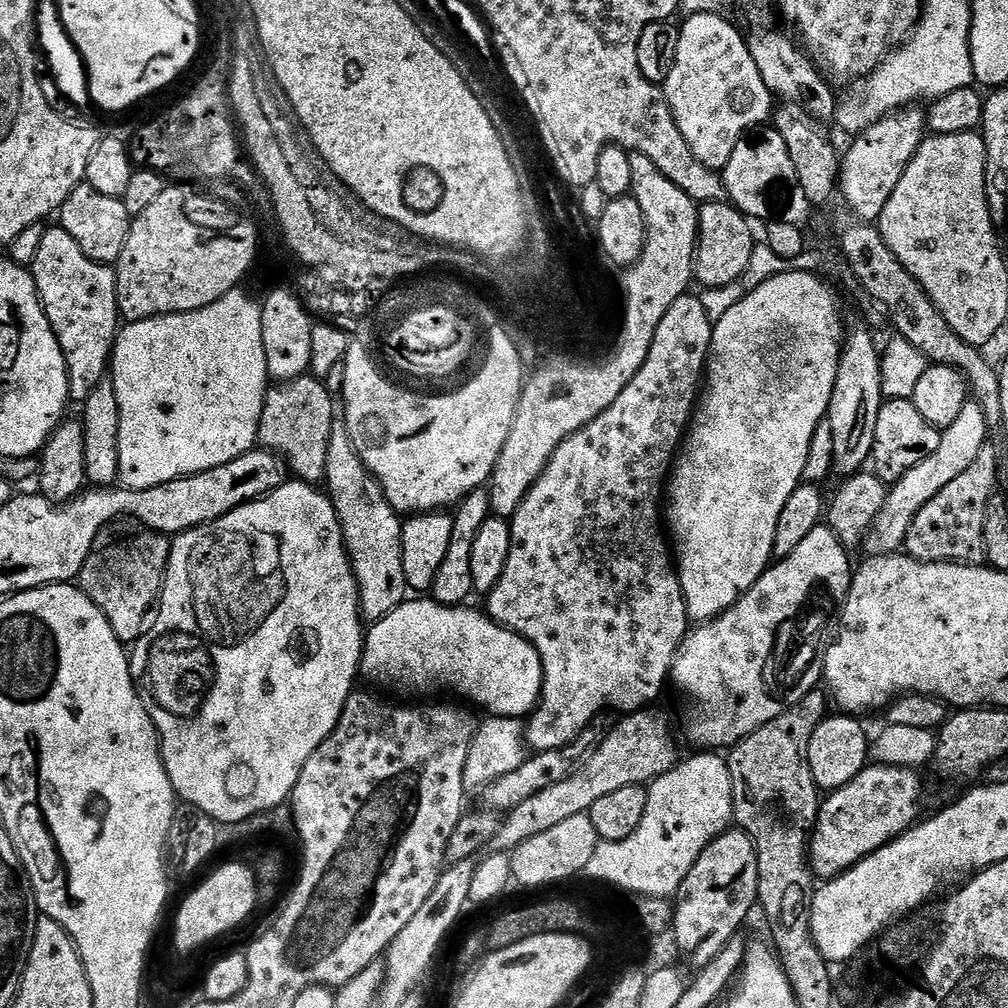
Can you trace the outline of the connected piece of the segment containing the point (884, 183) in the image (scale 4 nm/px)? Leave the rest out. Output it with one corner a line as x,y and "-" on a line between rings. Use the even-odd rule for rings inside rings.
909,106
898,108
888,113
878,122
855,137
856,140
843,153
840,161
839,187
844,192
844,200
860,222
879,221
882,210
886,210
886,202
890,202
890,194
894,194
894,186
910,166
920,143
926,138
926,112
923,107

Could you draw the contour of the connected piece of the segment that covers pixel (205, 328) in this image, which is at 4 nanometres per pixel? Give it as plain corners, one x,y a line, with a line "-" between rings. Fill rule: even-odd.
241,290
228,292
218,302
193,312
179,312
173,316
155,316
149,320
133,320
119,329
116,347
112,349
110,361
110,379
118,394
118,410
120,411
120,429
118,430
118,477
125,488
146,490
150,486
162,486
162,482
174,482
174,478
193,476
206,470
214,470
214,466
226,466
226,462
234,462
242,454
251,452
257,447
258,426
262,418
264,397
270,387
270,377
266,366
266,350
262,346
262,307
256,304

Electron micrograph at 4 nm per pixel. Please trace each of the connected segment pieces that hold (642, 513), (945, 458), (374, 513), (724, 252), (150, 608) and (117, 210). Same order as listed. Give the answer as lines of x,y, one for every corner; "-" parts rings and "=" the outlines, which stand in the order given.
686,294
682,298
678,298
678,302
674,302
674,306
670,306
670,310
666,310
666,318
662,318
662,322
658,322
658,334
654,334
654,342
650,346
650,354
646,358
646,362
642,366
642,370
638,370
638,374
634,374
634,378
630,382
630,386
626,386
626,390
622,390
622,394
618,394
618,398
614,401
614,406
610,406
602,414
598,414
598,418
594,418
594,422
590,422
582,430
578,430
570,438
566,438
566,442
562,442
562,446
558,446
558,450
554,450
554,454
550,458
550,462
546,466
546,470
538,478
538,482
534,482
534,486
526,494
526,498
522,502
522,506
518,506
518,510
510,518
512,533
510,534
510,558
506,558
506,570
502,570
502,578
498,578
498,586
494,586
492,592
487,593
488,608
486,607
487,615
491,616
497,624
501,624
503,628
509,628
512,632
516,632
522,638
526,638
534,646
534,650
538,650
538,654
542,658
542,666
544,667
544,689
540,692
540,702
536,706
535,712
531,713
530,719
526,724
526,744
533,753
538,752
560,752
564,750
571,740
576,740
588,728
588,723
595,718
599,712
604,712
607,708
613,708
614,711
620,712
616,714
627,714
630,712
638,712
649,707
651,700
656,700
660,696
660,691
664,688
664,683
667,685
670,680
672,671
672,663
676,657
676,651
680,649
680,644
684,641
685,636
690,631
690,621
688,618
688,607
686,606
686,598
682,594
682,586
680,585
680,573
674,567
674,556
670,551
669,541
666,539
665,533
662,531
662,497
666,492
666,481
669,479
670,473
674,467
674,461
678,456
678,449
681,447
682,441
686,436
686,429
689,427
690,421
694,415
694,409
698,404
698,395
696,396
696,387
701,387
702,377
706,372
708,363
708,353
712,350
712,330
714,327
713,317
710,315
709,305
699,300
693,294
=
970,402
962,406
962,411
950,426
946,426
940,433
940,445
930,458
922,458
914,470
906,470
902,478
898,478
889,487
888,497
882,506
882,514
874,518
874,526
864,537
863,551
871,556
890,556
899,553
904,547
904,539
922,506
938,494
938,490
946,490
954,478
959,478
967,468
974,463
974,458
982,454
982,450
989,443
990,429
986,422
986,416
982,414
982,406
=
343,422
332,425
324,480
342,526
344,544
348,548
348,561
352,563
352,573
360,595
361,617
368,622
386,618
386,614
404,603
410,592
406,570
402,566
404,526
401,517
386,502
380,483
369,474
367,466
356,453
348,427
=
731,202
701,204
698,211
700,239
696,242
695,283
705,284
708,290
719,290
737,283
743,277
750,262
750,254
754,254
754,246
758,243
757,237
752,237
753,225
749,217
737,210
736,205
=
144,530
139,534
141,536
132,536
121,544
93,550
78,577
79,588
94,606
98,606
98,610
102,610
102,614
106,614
114,634
126,646
132,646
135,640
143,641
152,626
152,615
160,602
172,553
172,540
161,532
=
85,182
72,191
70,198
66,198
66,202
60,207
58,219
59,227
64,228
66,234
70,234
74,242
78,242
78,246
82,246
91,260
112,266
126,246
134,217
126,210
121,197
98,194
94,186

